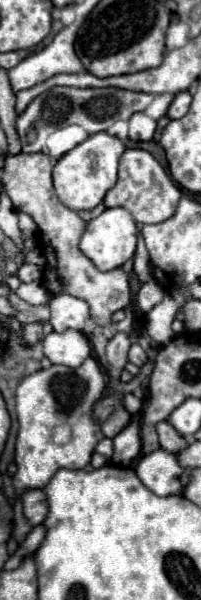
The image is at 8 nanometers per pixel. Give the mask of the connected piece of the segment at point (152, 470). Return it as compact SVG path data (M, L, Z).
M158 449L150 455L144 455L136 465L136 473L142 483L152 489L156 495L180 495L182 483L180 477L184 469L178 465L172 453Z

